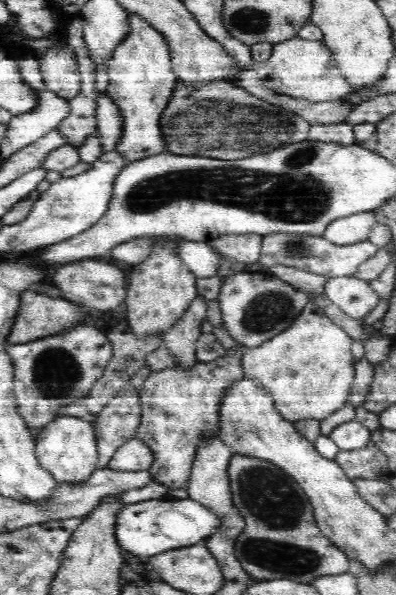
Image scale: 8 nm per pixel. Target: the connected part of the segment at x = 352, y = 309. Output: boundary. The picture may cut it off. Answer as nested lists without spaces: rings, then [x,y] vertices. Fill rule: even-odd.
[[[353,275],[327,278],[324,293],[342,312],[355,319],[364,318],[379,300],[369,281]]]

